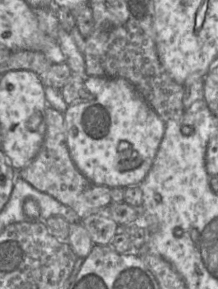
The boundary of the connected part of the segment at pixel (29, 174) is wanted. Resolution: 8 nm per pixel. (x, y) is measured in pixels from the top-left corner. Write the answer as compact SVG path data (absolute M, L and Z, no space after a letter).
M48 106L45 110L45 119L46 132L42 146L28 166L17 170L19 176L35 189L73 209L81 219L108 207L112 202L110 188L91 182L77 169L70 157L66 143L64 114Z

